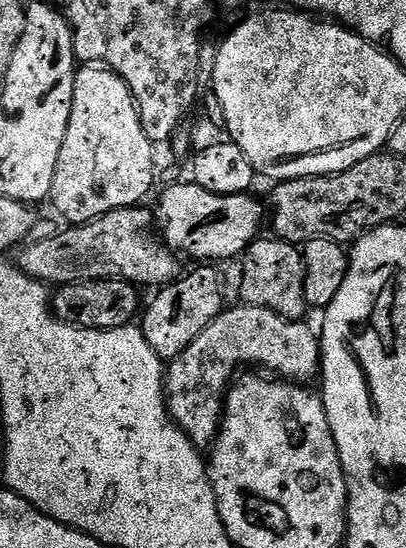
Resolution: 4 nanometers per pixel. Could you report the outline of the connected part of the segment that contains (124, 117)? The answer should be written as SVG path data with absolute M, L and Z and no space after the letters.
M88 64L77 69L70 124L66 128L66 140L62 140L62 152L58 152L58 168L54 168L50 203L68 224L92 222L106 212L143 203L143 198L151 192L152 181L156 178L156 162L152 159L152 150L154 143L142 128L140 110L134 96L120 76L100 64Z

